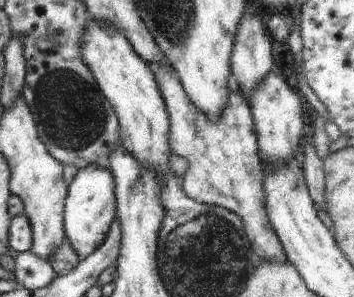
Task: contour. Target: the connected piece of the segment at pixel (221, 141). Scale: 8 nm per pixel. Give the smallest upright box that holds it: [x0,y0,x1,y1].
[153,64,287,263]

